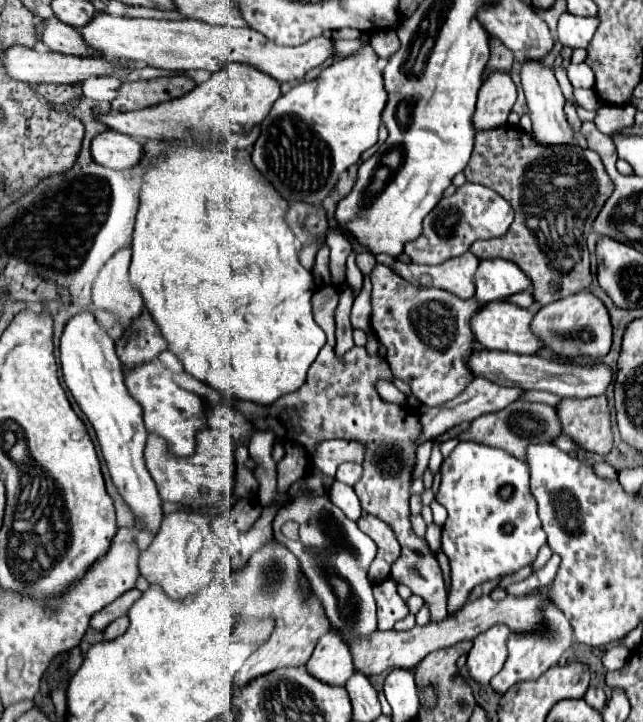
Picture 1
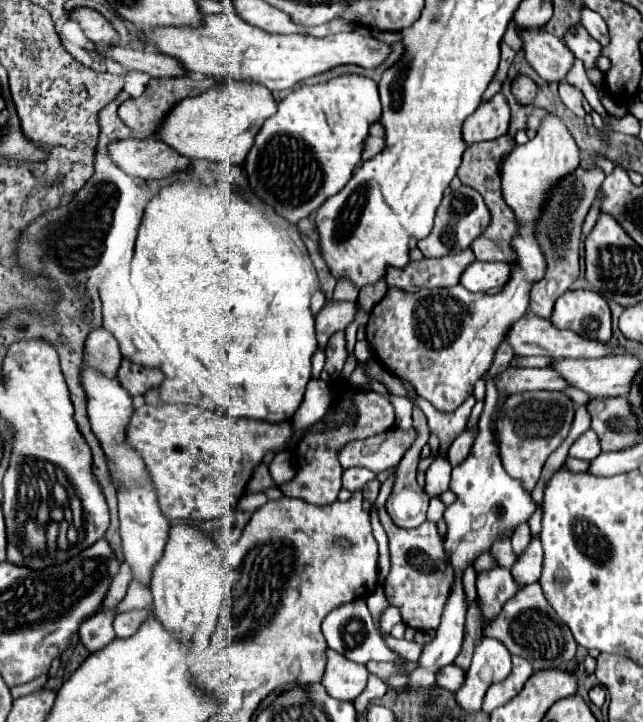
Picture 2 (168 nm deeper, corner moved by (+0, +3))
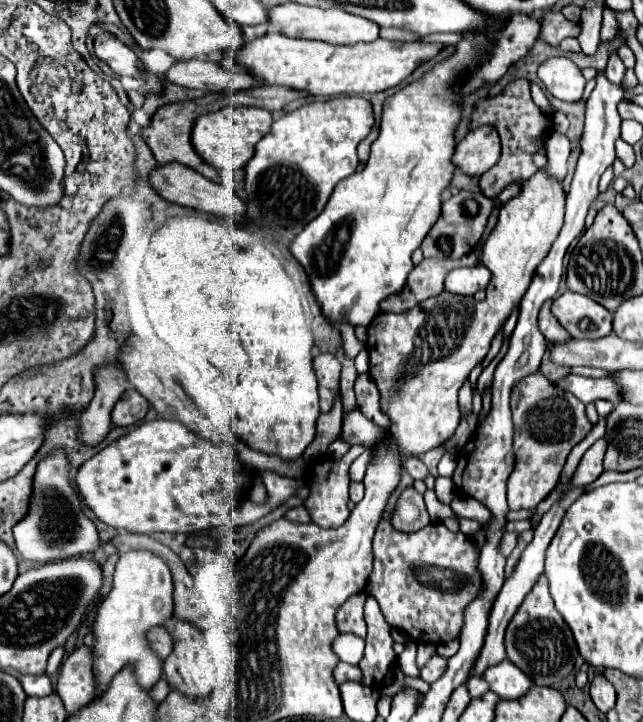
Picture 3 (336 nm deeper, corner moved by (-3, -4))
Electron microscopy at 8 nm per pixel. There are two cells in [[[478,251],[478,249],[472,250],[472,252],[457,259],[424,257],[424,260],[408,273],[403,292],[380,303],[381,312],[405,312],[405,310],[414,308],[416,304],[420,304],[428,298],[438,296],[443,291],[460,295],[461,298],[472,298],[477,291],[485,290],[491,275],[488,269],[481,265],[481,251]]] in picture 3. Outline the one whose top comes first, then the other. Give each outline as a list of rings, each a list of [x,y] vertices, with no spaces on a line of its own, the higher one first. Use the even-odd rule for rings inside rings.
[[[472,250],[460,258],[426,258],[408,273],[403,292],[380,303],[381,312],[399,313],[414,308],[424,300],[444,291],[444,277],[453,268],[474,267],[480,263],[481,251]]]
[[[481,263],[474,267],[453,268],[444,277],[444,291],[472,298],[477,291],[485,290],[490,272]]]

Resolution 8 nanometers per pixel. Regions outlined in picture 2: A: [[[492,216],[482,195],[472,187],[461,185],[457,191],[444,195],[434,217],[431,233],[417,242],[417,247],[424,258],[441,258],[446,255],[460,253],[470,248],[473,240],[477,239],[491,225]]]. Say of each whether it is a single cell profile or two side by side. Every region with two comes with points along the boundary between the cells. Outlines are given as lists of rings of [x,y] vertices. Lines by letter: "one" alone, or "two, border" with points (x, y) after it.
A: one

